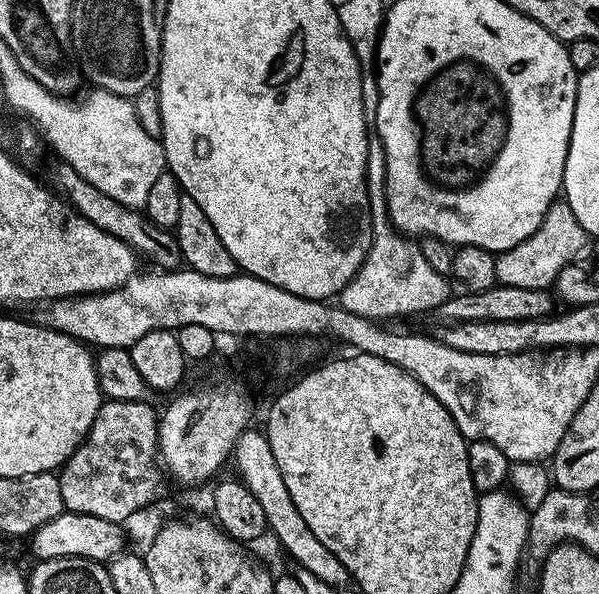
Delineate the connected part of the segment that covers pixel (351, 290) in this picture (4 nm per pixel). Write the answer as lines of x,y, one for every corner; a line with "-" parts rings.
376,138
369,142
365,181
369,187
369,209
372,214
372,244
368,248
363,266
339,293
340,307
374,322
417,312
436,311
451,295
450,281
428,265
427,258
423,257
421,247
416,241
397,232
389,223
385,201
385,151

